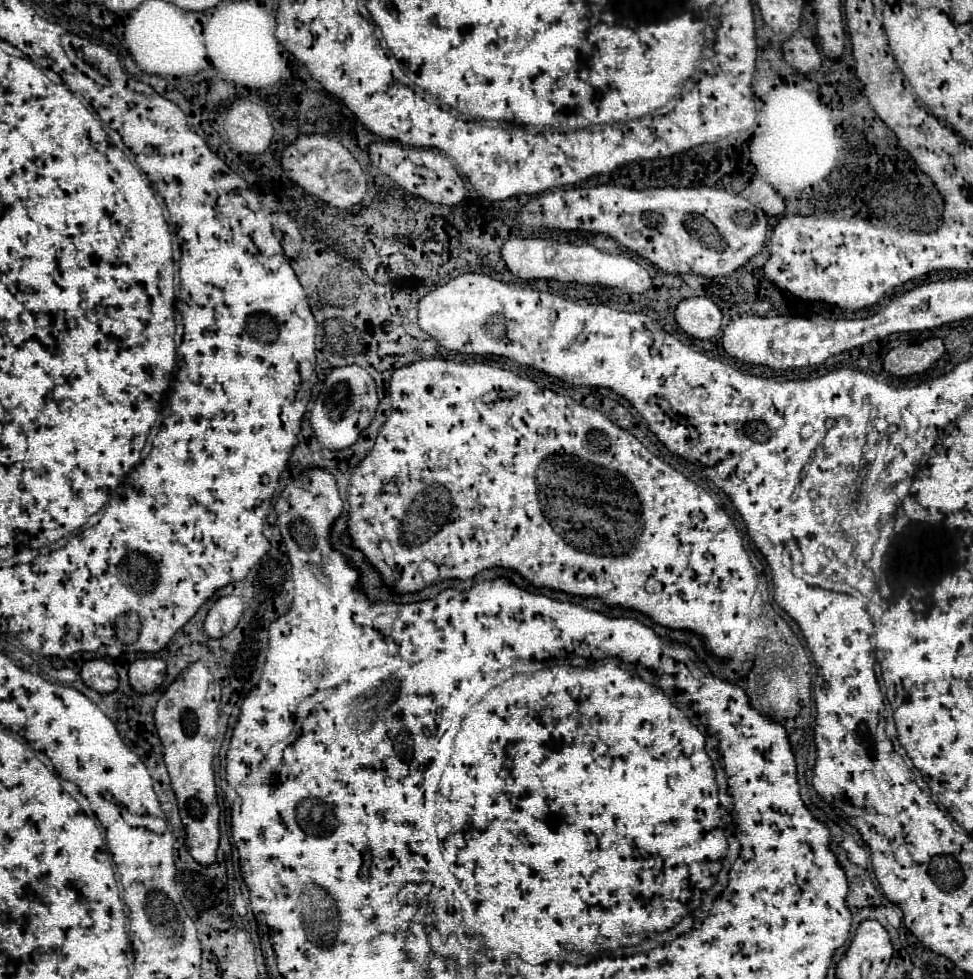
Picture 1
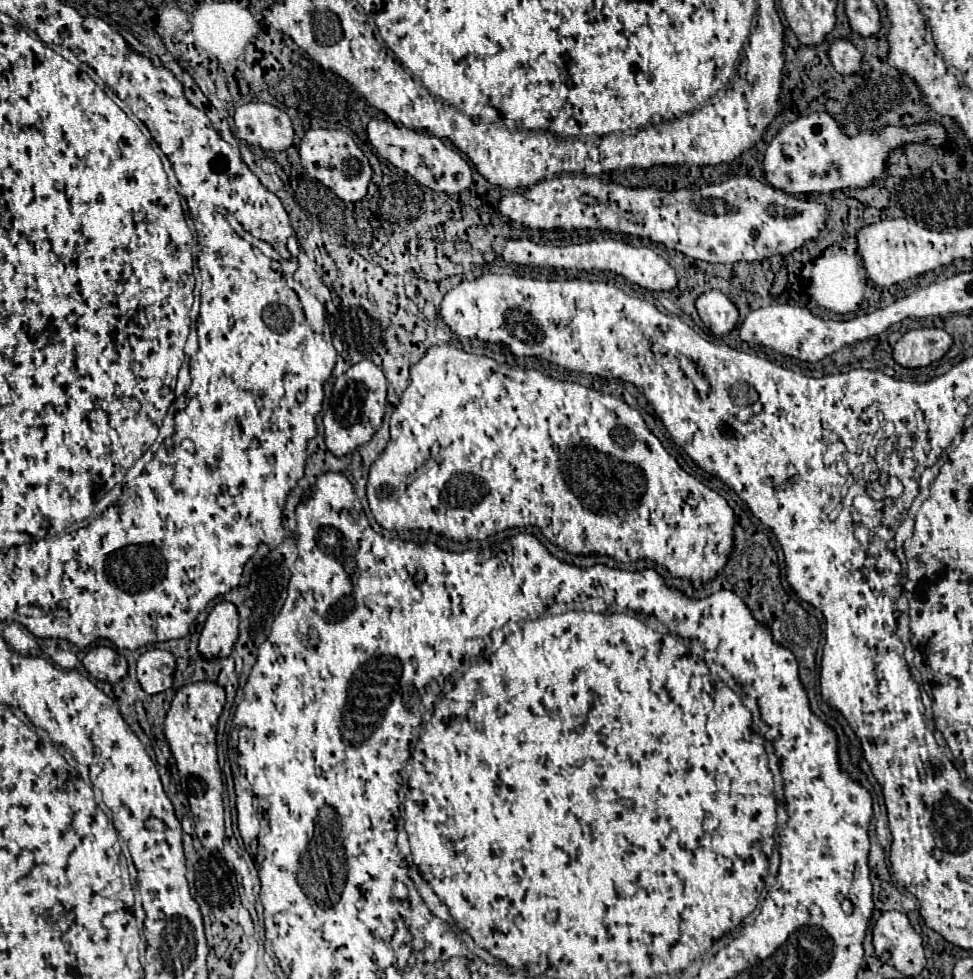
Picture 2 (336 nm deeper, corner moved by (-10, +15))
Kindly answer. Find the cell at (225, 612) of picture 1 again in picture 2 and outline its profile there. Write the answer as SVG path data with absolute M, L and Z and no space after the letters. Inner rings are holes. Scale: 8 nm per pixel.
M222 601L210 611L202 627L198 651L208 661L216 657L228 657L232 653L236 639L238 639L238 611L232 603Z

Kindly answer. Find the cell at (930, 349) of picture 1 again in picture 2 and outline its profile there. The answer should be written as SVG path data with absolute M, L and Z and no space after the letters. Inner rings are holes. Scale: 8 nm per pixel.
M914 329L894 345L894 361L906 369L926 367L948 353L952 337L944 329Z

